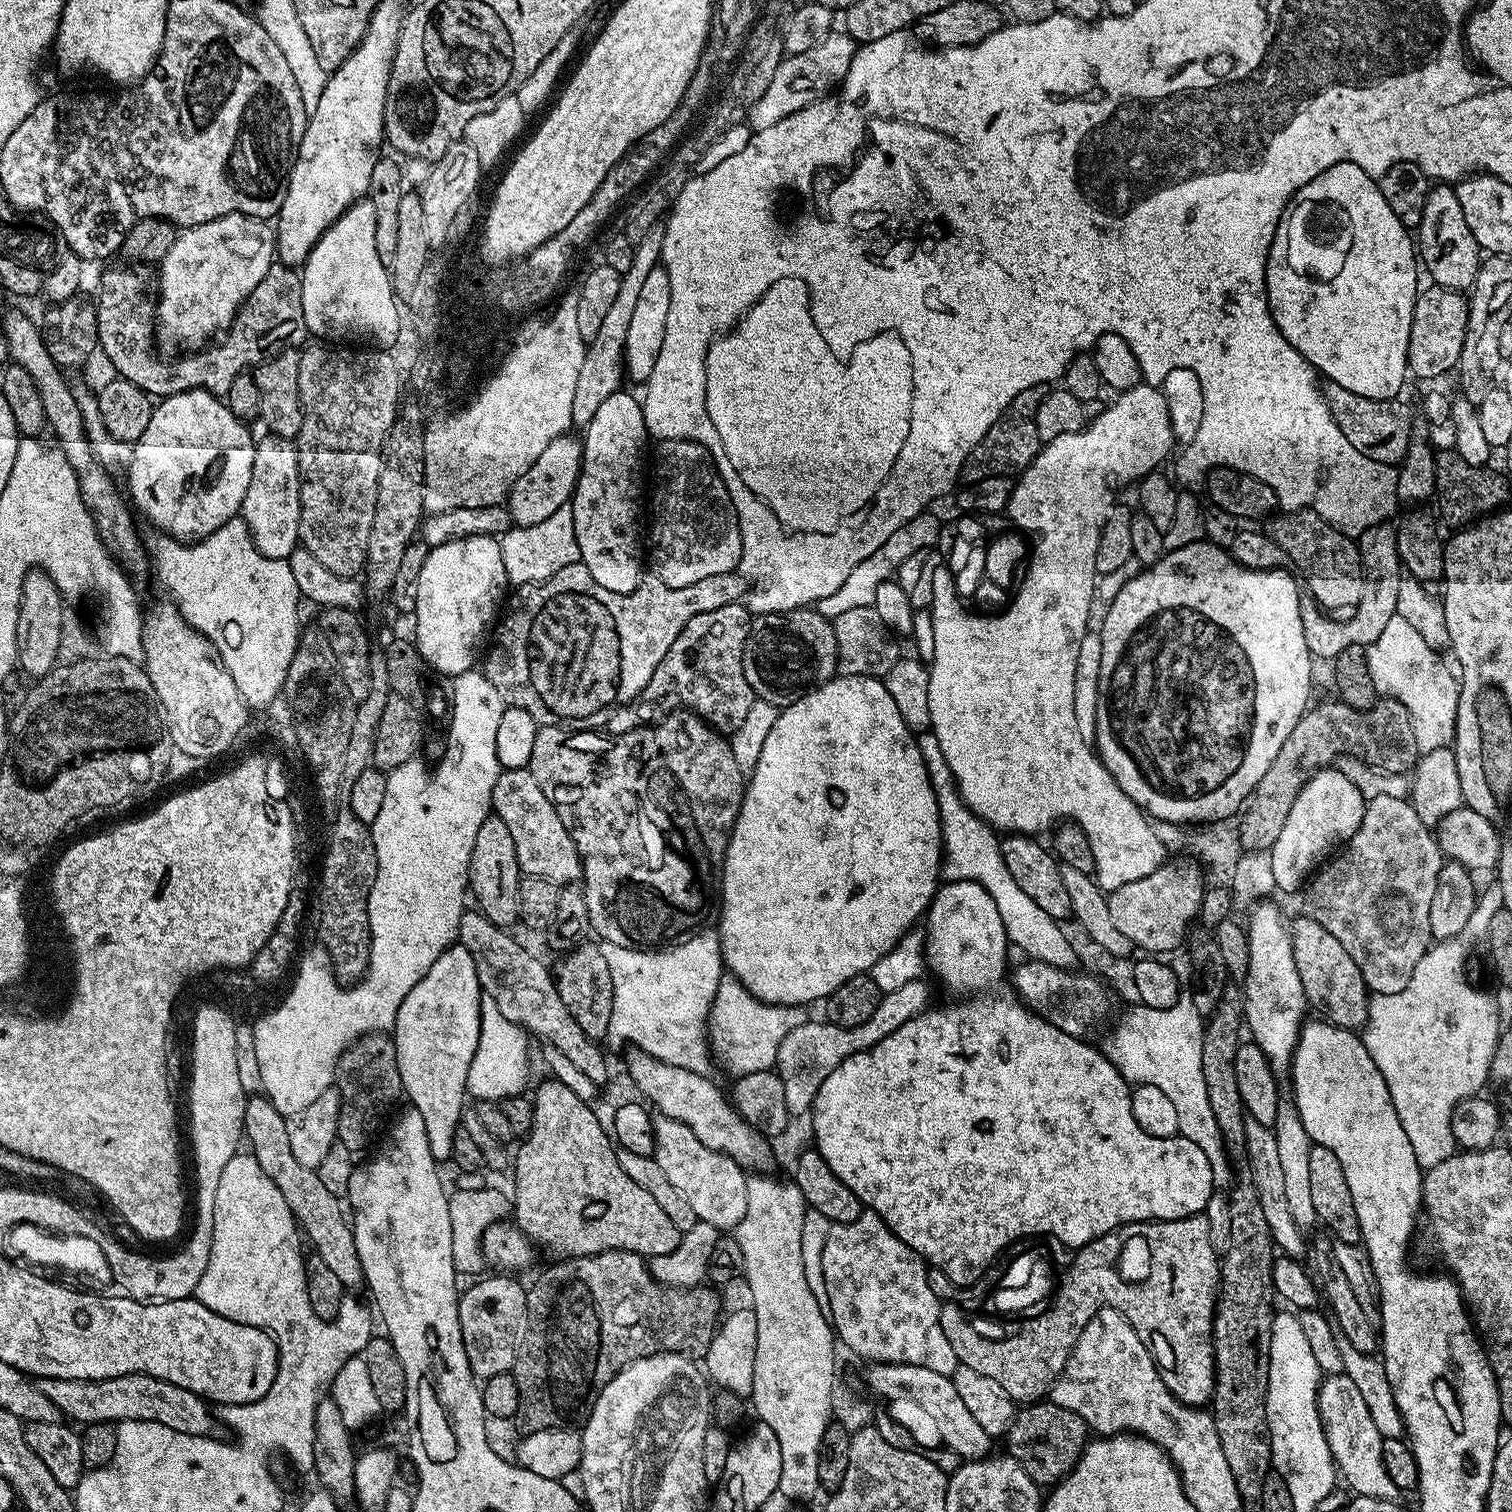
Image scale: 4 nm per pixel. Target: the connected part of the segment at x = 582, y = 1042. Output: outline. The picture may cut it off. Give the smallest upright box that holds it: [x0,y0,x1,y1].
[458,910,608,1086]

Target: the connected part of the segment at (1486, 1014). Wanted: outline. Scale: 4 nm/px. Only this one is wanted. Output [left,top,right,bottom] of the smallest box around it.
[1362,935,1502,1170]

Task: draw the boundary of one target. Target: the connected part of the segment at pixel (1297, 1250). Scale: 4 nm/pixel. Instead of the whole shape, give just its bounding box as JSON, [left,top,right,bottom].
[1244,1118,1306,1257]

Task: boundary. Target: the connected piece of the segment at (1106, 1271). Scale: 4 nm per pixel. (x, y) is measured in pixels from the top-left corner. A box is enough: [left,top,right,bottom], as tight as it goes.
[940,1214,1220,1406]

